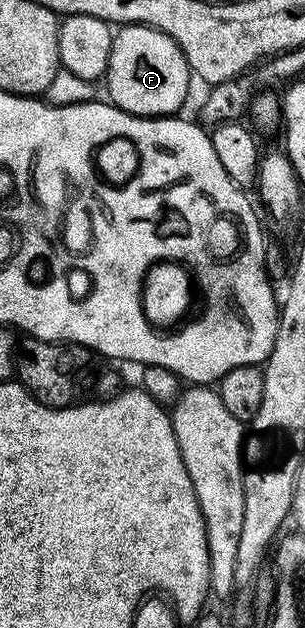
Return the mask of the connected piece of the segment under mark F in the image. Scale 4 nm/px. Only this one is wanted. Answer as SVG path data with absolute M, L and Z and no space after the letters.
M122 26L114 33L107 83L113 105L143 118L173 116L189 94L191 71L183 52L163 32L150 26Z

